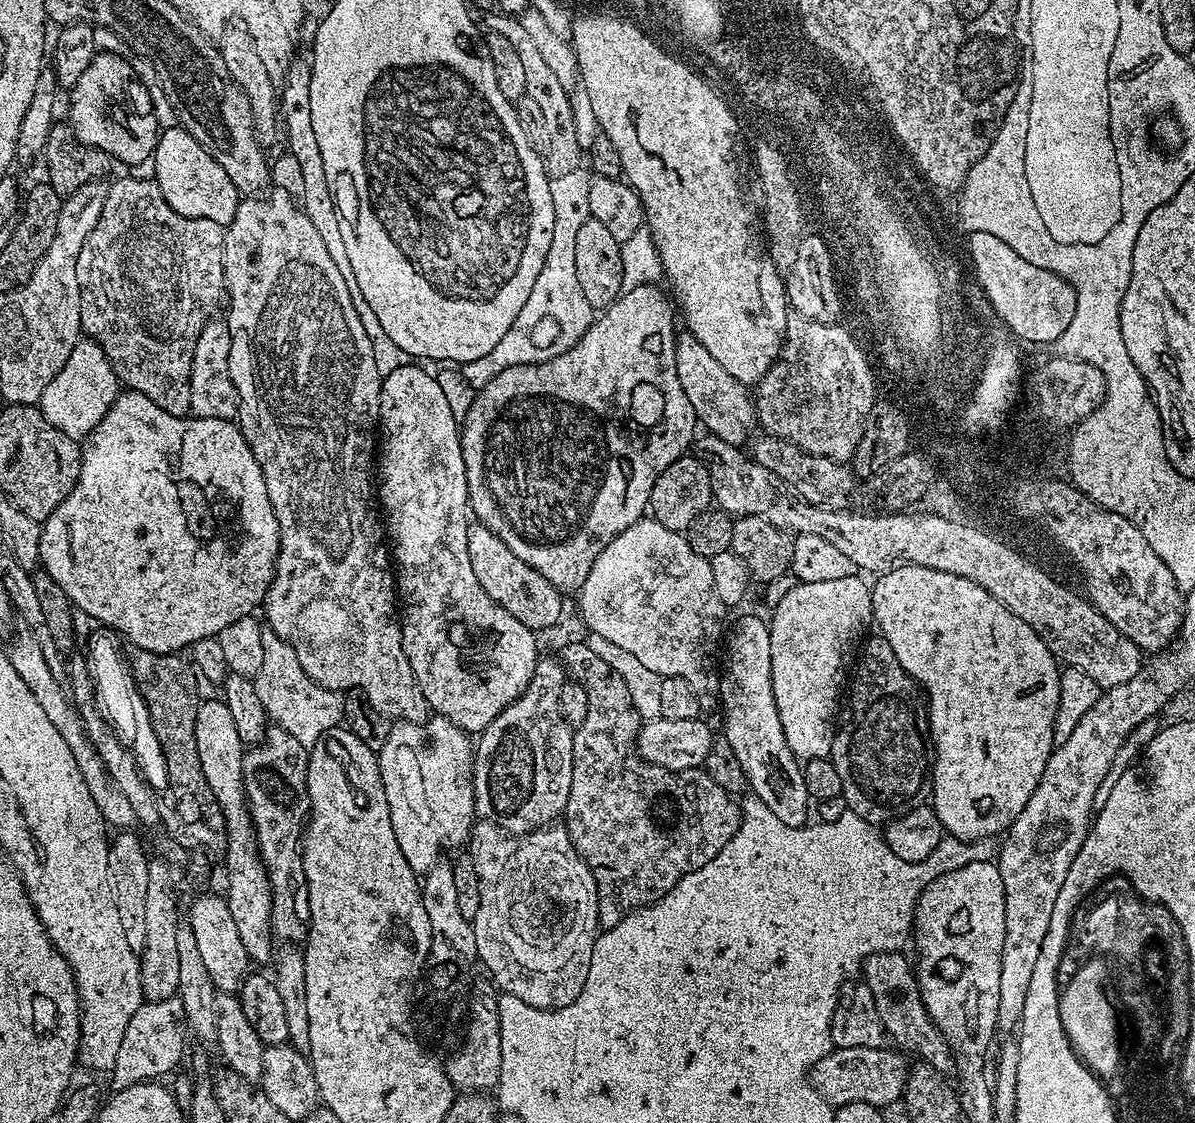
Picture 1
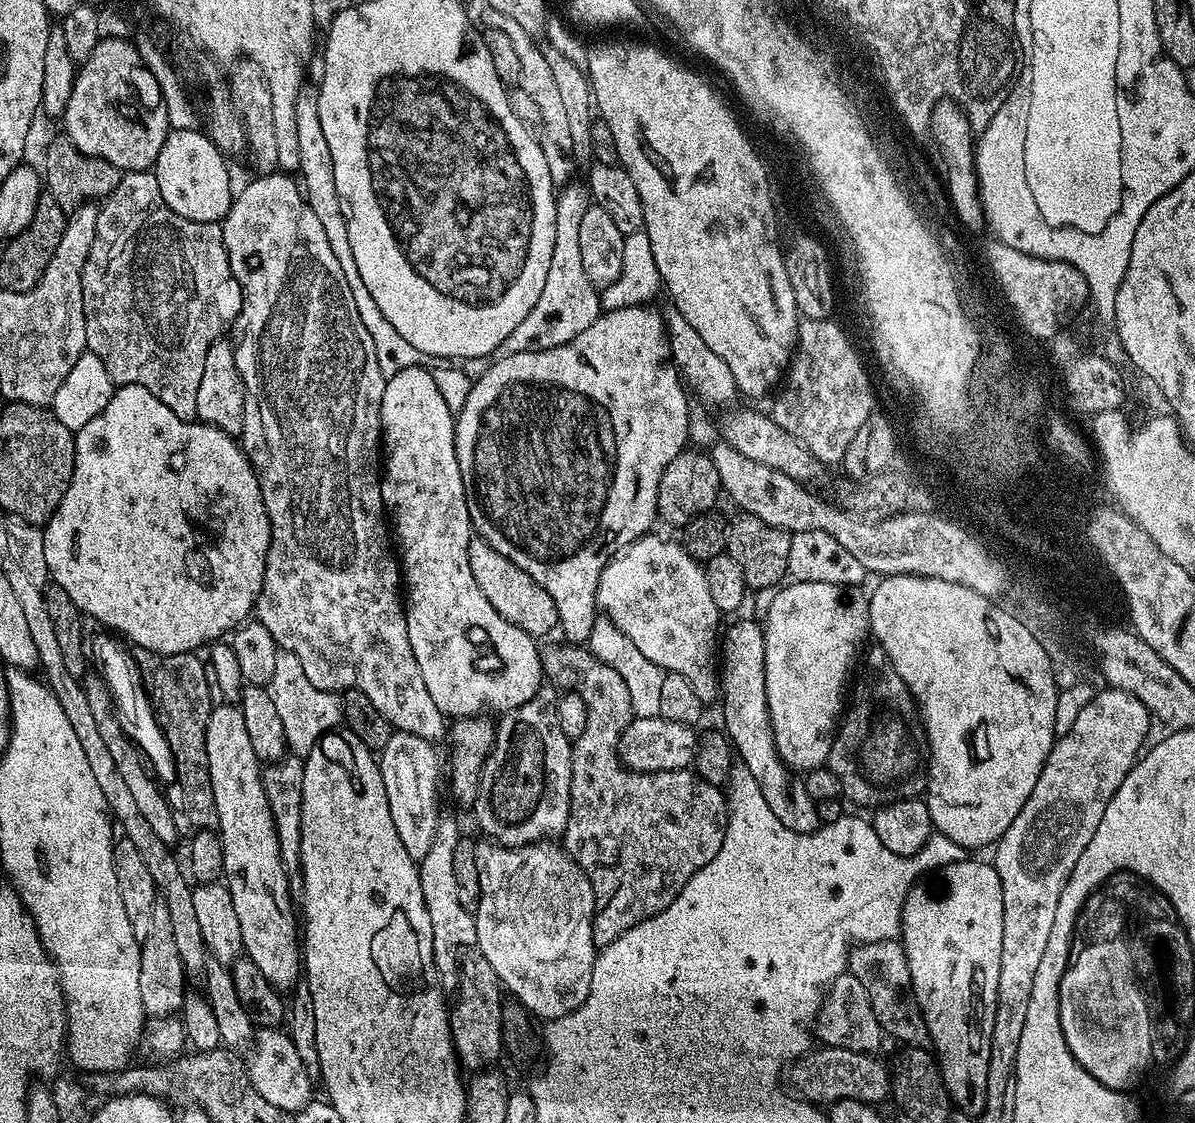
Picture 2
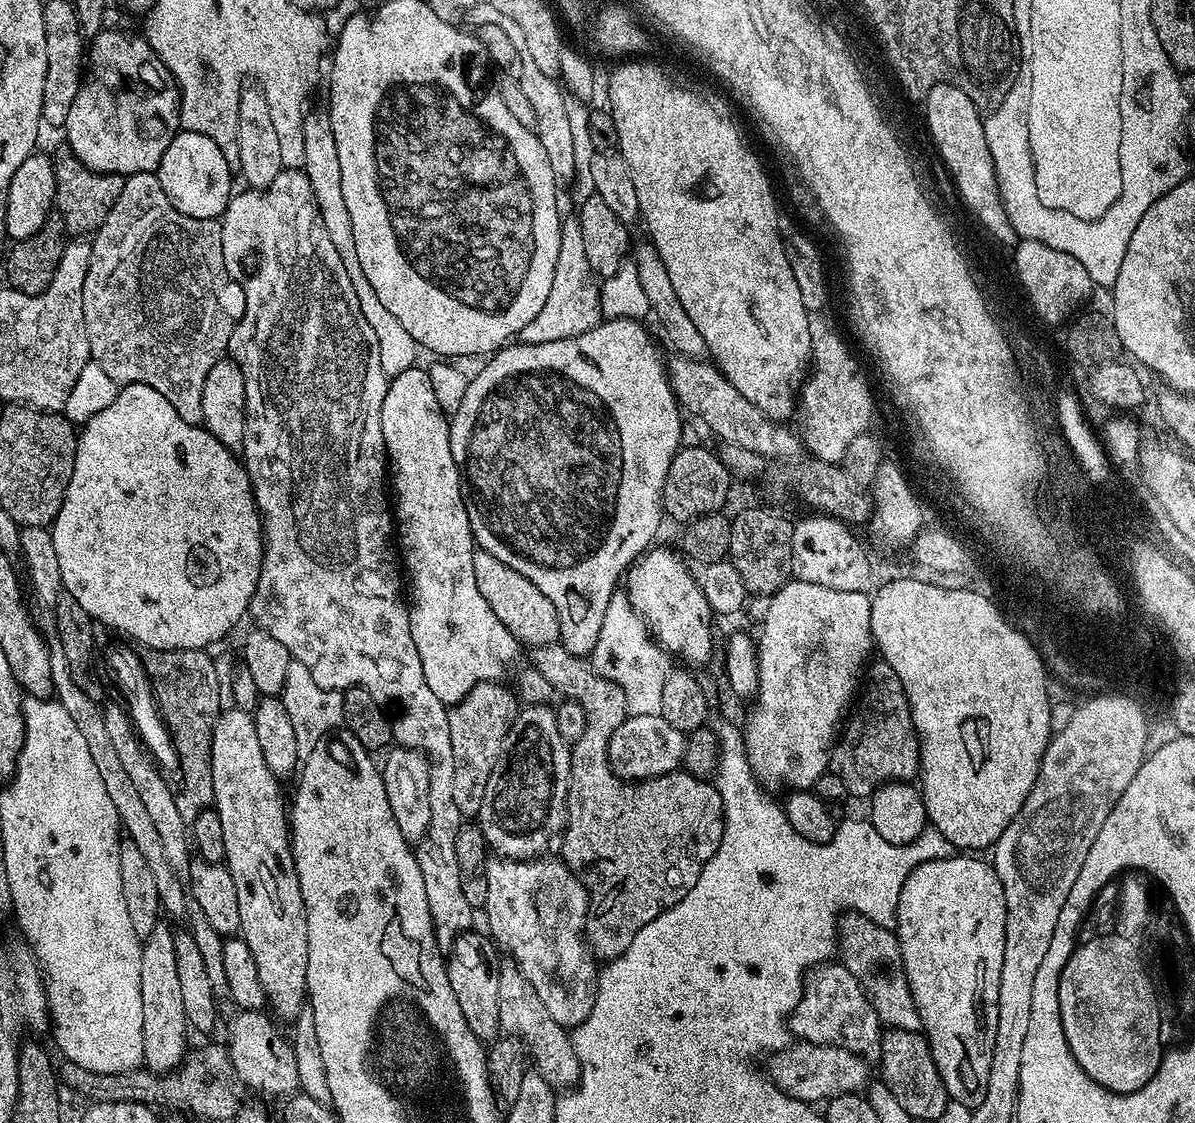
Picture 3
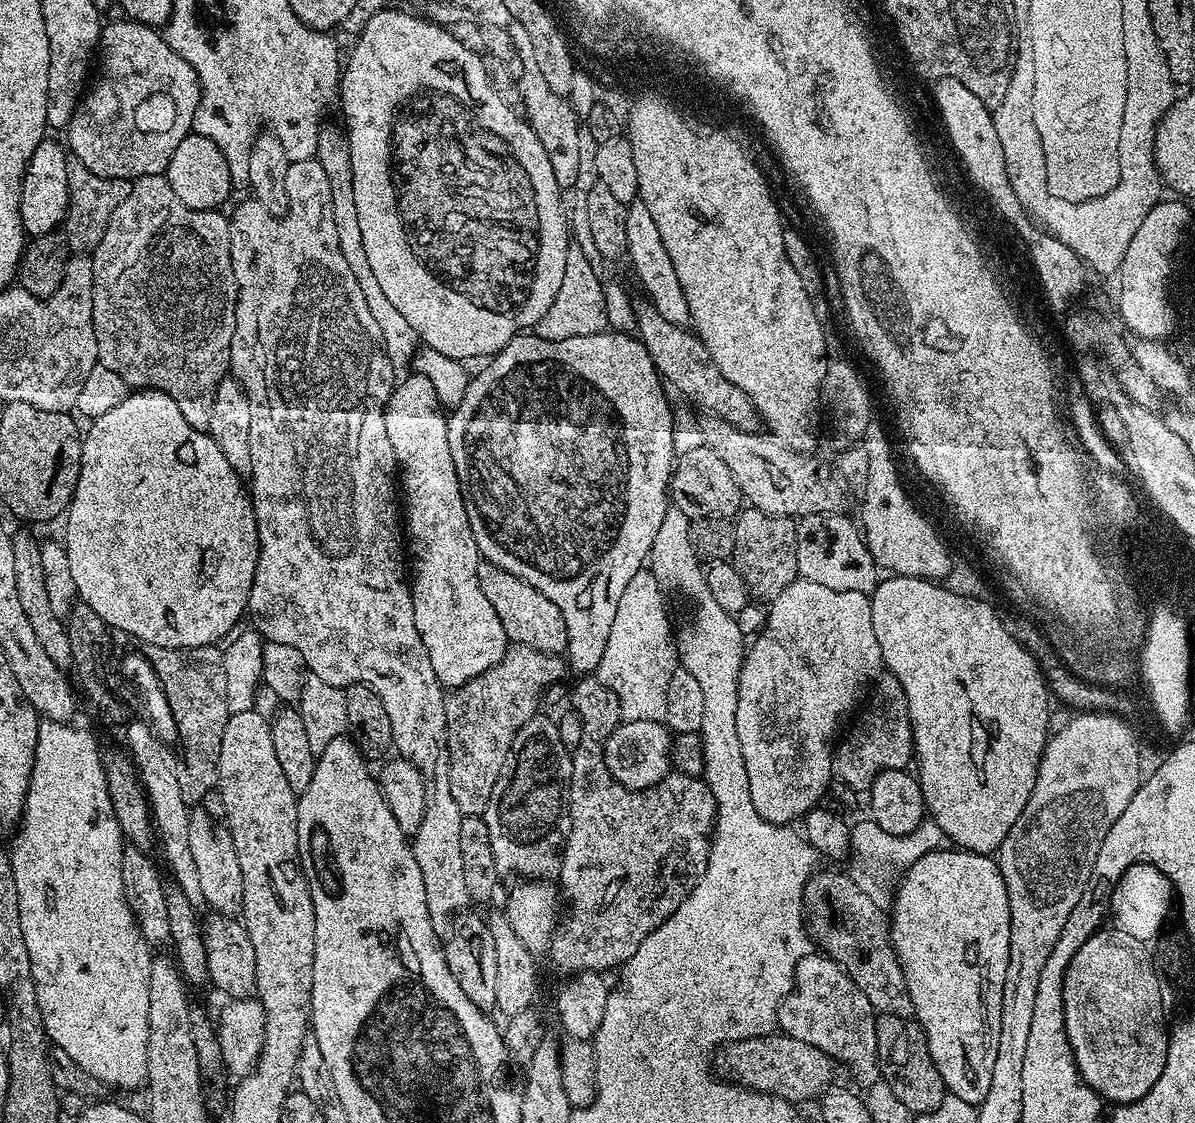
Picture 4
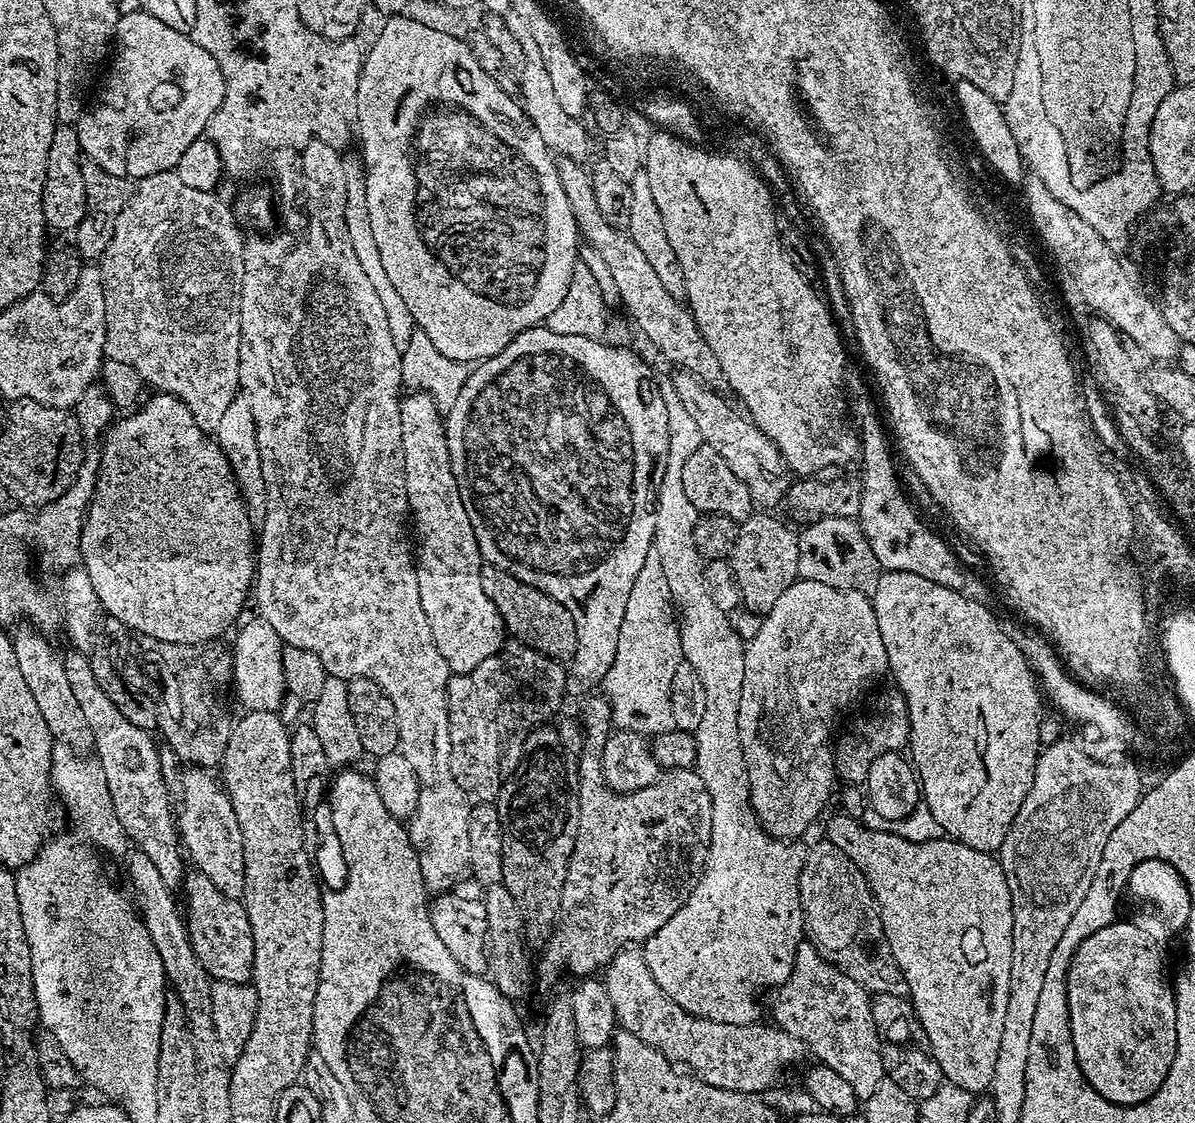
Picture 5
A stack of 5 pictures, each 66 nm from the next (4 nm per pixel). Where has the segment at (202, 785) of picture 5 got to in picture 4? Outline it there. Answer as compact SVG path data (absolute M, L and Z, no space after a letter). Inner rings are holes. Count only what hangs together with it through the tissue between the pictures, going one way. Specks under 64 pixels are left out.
M193 811L188 818L190 855L194 857L194 867L198 869L198 886L202 886L204 903L213 913L239 917L242 906L242 866L238 866L238 854L227 827L215 824L204 812Z

